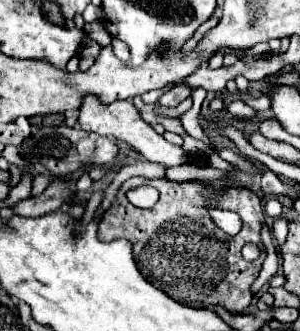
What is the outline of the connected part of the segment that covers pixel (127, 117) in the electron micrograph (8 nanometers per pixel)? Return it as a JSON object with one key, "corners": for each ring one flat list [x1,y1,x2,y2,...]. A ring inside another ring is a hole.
{"corners":[[86,95,82,107,80,107,80,117,78,123,84,131,92,131,98,135,106,135,106,137,114,137,120,141,126,141,134,151,138,151,140,155,144,155,144,159,152,161,152,163,160,163,164,169,168,167,176,167,176,165,184,165,188,159,188,153,182,147,176,147,172,143,168,143,162,135,158,135,152,125,148,125,138,109,132,105,132,101,114,101,112,105,102,105,96,97]]}

